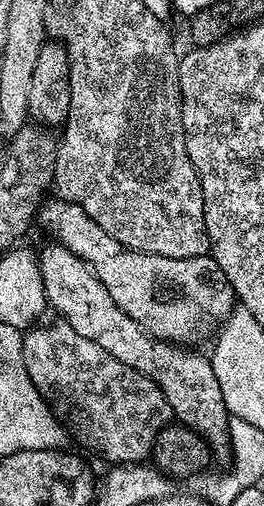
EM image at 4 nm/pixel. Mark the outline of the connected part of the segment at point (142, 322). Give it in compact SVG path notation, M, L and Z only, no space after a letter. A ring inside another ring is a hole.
M61 198L50 199L43 199L38 209L37 223L39 225L42 223L42 228L50 235L51 241L63 244L68 250L72 250L76 258L83 260L92 269L96 278L104 282L104 290L108 290L112 302L116 302L116 306L120 306L120 310L124 310L124 314L128 314L128 318L136 321L149 336L155 336L158 340L169 340L170 343L179 346L198 346L194 344L200 343L210 331L213 333L234 311L236 307L234 291L224 270L220 270L213 256L207 254L187 260L177 260L147 252L134 252L128 246L116 242L116 238L112 238L112 234L106 233L101 226L96 226L96 222L92 222L92 218L88 218L88 214L84 214L80 206ZM169 284L172 291L178 292L178 296L169 296L166 293Z

